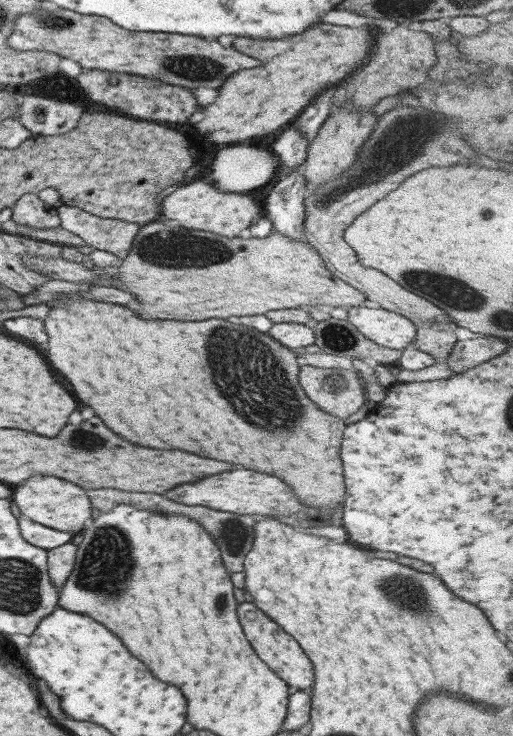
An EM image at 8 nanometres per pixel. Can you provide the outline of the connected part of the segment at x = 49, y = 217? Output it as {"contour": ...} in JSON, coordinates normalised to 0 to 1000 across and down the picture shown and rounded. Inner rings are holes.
{"contour":[[[66,262],[41,266],[14,292],[39,307],[60,307],[82,313],[119,307],[119,296],[109,283],[94,280]]]}

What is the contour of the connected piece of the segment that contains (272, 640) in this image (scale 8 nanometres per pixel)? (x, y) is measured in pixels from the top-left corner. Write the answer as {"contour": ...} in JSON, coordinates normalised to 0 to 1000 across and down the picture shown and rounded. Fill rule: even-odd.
{"contour":[[[476,818],[464,823],[464,837],[468,837],[468,848],[476,853],[476,861],[480,861],[483,872],[491,875],[491,880],[499,883],[499,889],[526,905],[526,910],[534,910],[561,929],[567,943],[573,942],[573,938],[589,939],[612,929],[608,899],[589,886],[581,872],[573,872],[573,867],[565,867],[565,861],[558,861],[546,851],[538,851],[519,834],[511,834],[511,829],[503,829],[487,818]]]}

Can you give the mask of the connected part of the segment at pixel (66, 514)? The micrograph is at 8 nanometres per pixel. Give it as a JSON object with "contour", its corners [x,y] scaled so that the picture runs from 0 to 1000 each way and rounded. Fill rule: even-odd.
{"contour":[[[62,647],[43,660],[27,663],[27,674],[23,677],[35,685],[39,696],[47,701],[62,704],[62,709],[74,709],[82,715],[154,728],[164,717],[164,712],[168,712],[168,707],[175,707],[175,701],[179,701],[179,688],[175,688],[175,679],[172,679],[164,666],[150,658],[129,655],[121,649]]]}

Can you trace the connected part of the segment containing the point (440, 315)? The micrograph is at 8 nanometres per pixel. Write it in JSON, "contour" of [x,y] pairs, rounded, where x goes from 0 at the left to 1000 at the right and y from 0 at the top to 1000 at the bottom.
{"contour":[[[803,144],[772,145],[735,163],[723,183],[700,201],[696,219],[682,230],[661,238],[655,246],[632,249],[608,264],[598,262],[595,268],[595,329],[620,342],[635,364],[651,375],[704,394],[717,408],[737,410],[741,418],[801,435],[813,443],[807,471],[840,481],[850,492],[867,492],[893,463],[885,452],[891,440],[883,432],[865,421],[854,421],[854,416],[838,413],[834,408],[776,389],[754,372],[706,361],[694,342],[671,329],[667,318],[690,302],[694,293],[713,288],[756,261],[772,258],[795,239],[838,226],[877,226],[877,223],[893,223],[897,217],[901,220],[920,217],[928,212],[928,204],[901,190],[901,182],[889,179],[893,177],[885,177],[885,166],[877,166],[877,160],[862,155],[846,155],[838,149],[803,147]]]}

